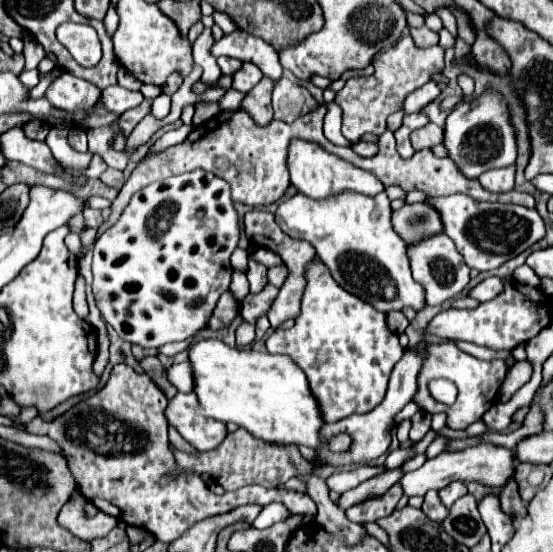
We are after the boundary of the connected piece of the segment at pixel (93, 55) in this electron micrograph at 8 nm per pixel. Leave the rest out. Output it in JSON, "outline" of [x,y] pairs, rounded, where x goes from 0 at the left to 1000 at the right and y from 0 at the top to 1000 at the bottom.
{"outline":[[[116,42],[101,56],[105,74],[130,96],[130,103],[148,121],[170,121],[181,103],[181,74],[174,56],[163,45],[137,45],[137,42]]]}

